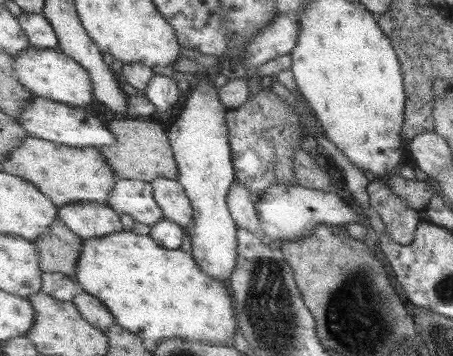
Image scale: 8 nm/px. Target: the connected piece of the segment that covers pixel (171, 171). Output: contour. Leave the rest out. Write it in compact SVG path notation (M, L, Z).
M148 118L141 120L109 120L108 129L112 131L116 141L111 146L102 146L101 154L112 167L118 179L141 179L152 183L156 178L177 178L179 169L169 136L161 124L155 124Z

